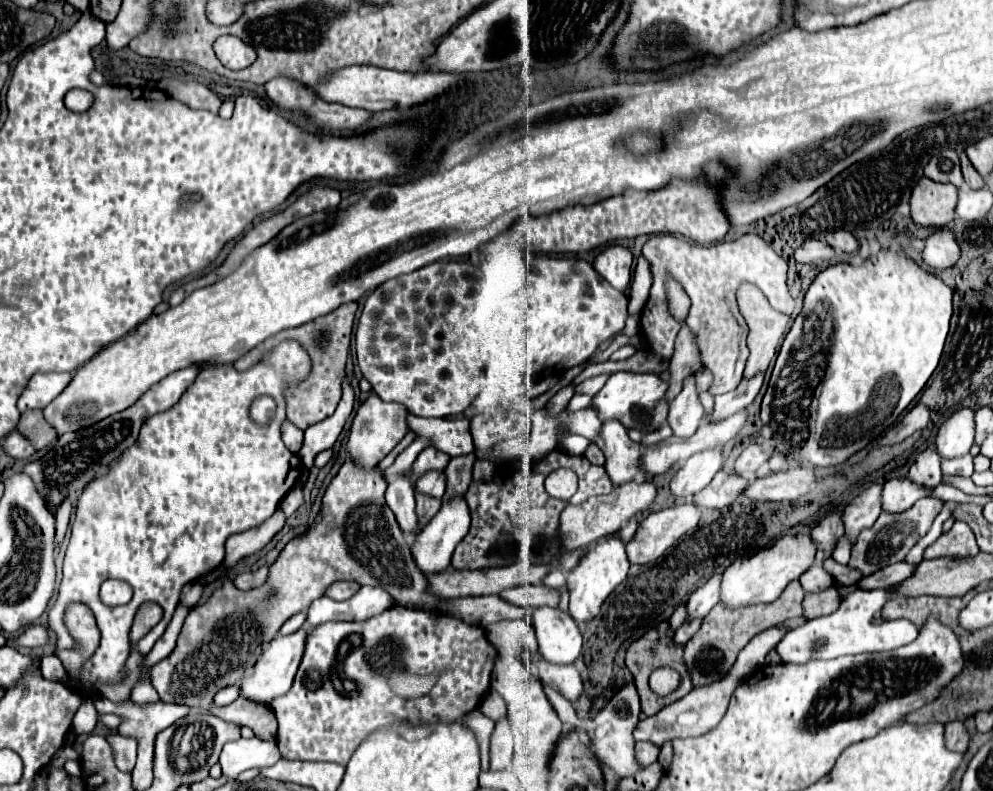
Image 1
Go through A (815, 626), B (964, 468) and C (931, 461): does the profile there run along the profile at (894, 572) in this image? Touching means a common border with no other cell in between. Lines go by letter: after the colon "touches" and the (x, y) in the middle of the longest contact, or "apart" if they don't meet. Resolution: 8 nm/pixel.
A: touches (873, 589)
B: apart
C: apart

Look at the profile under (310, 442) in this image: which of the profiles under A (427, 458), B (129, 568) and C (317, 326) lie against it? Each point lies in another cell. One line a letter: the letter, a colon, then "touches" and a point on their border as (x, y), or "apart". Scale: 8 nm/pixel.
A: apart
B: touches (300, 460)
C: touches (335, 408)

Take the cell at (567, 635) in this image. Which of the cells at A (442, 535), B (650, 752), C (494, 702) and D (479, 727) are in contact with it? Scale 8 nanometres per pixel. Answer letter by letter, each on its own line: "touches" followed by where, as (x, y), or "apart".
A: apart
B: apart
C: apart
D: apart

